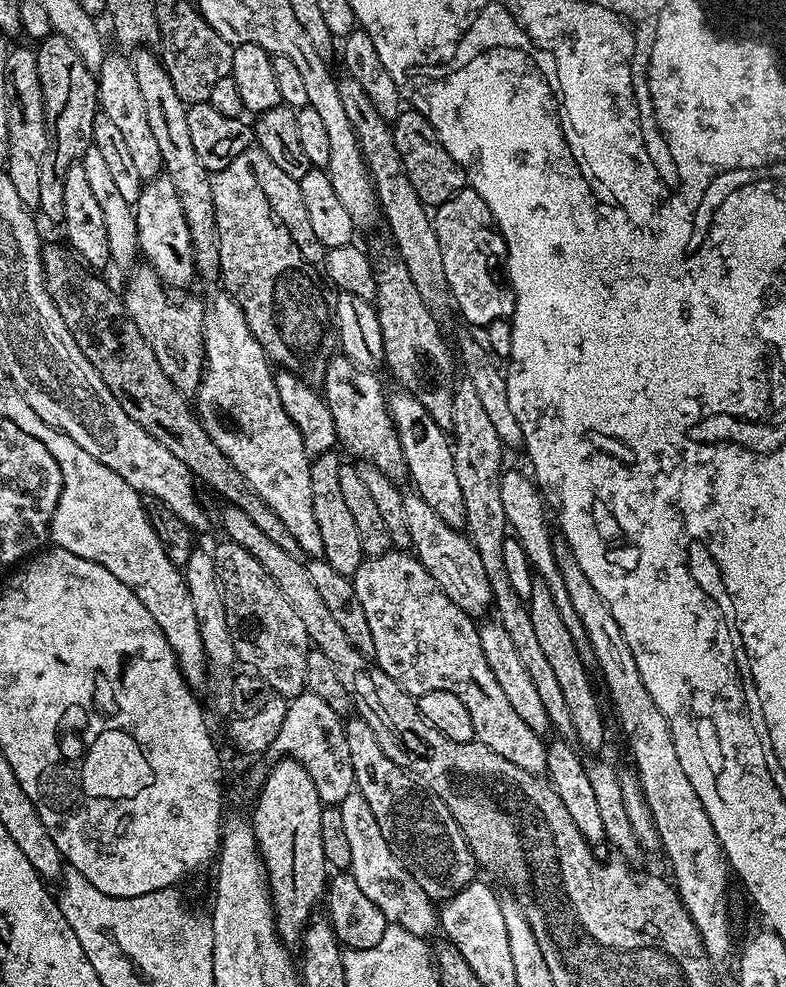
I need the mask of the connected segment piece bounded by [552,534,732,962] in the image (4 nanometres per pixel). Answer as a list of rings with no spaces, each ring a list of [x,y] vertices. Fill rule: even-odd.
[[[553,535],[552,544],[570,603],[589,635],[595,667],[600,667],[600,676],[612,699],[620,730],[636,763],[632,763],[634,771],[657,828],[660,848],[672,867],[675,890],[702,938],[705,957],[712,962],[724,960],[732,952],[732,926],[728,922],[730,869],[714,834],[714,826],[698,794],[694,794],[694,786],[690,786],[690,778],[686,778],[686,770],[682,770],[682,762],[678,762],[678,750],[674,750],[670,726],[662,710],[654,706],[654,698],[650,698],[650,690],[646,690],[646,682],[642,682],[642,674],[638,674],[638,662],[634,662],[634,654],[630,654],[630,646],[626,646],[626,638],[622,638],[614,614],[610,614],[598,590],[590,586],[590,578],[582,574],[582,566],[578,566],[563,535]]]

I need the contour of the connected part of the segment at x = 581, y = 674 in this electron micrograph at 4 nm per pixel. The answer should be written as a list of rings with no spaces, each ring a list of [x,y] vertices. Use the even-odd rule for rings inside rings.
[[[533,579],[532,593],[526,603],[530,614],[530,623],[534,626],[538,642],[542,646],[542,651],[546,653],[546,659],[550,661],[555,678],[562,689],[570,719],[574,722],[575,743],[585,753],[587,753],[586,751],[592,752],[588,754],[599,753],[596,751],[604,744],[604,712],[600,709],[596,688],[592,685],[591,678],[588,677],[589,665],[584,664],[583,658],[578,654],[578,649],[574,646],[574,641],[570,638],[570,633],[566,630],[561,615],[558,614],[558,607],[554,604],[554,598],[551,597],[551,592],[544,580]]]

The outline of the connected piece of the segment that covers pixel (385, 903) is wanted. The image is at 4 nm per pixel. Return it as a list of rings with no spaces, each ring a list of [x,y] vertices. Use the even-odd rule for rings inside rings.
[[[354,790],[343,799],[338,807],[342,814],[343,826],[345,826],[345,837],[349,840],[351,866],[348,871],[361,888],[362,894],[365,894],[366,898],[370,899],[370,902],[374,903],[378,910],[381,910],[389,924],[402,926],[404,930],[410,931],[410,934],[414,934],[416,937],[431,937],[430,934],[439,929],[437,905],[390,850],[385,835],[379,829],[378,822],[375,821],[374,814],[371,813],[370,806],[366,803],[366,798],[362,798],[360,792]]]

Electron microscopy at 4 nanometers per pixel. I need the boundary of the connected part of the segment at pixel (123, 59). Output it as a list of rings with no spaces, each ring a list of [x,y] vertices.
[[[105,55],[98,73],[98,108],[103,115],[118,126],[126,146],[130,146],[130,155],[141,181],[147,182],[161,175],[164,163],[162,153],[158,150],[158,141],[150,130],[150,121],[146,119],[146,105],[142,93],[138,90],[138,78],[134,78],[131,59],[127,55]]]

